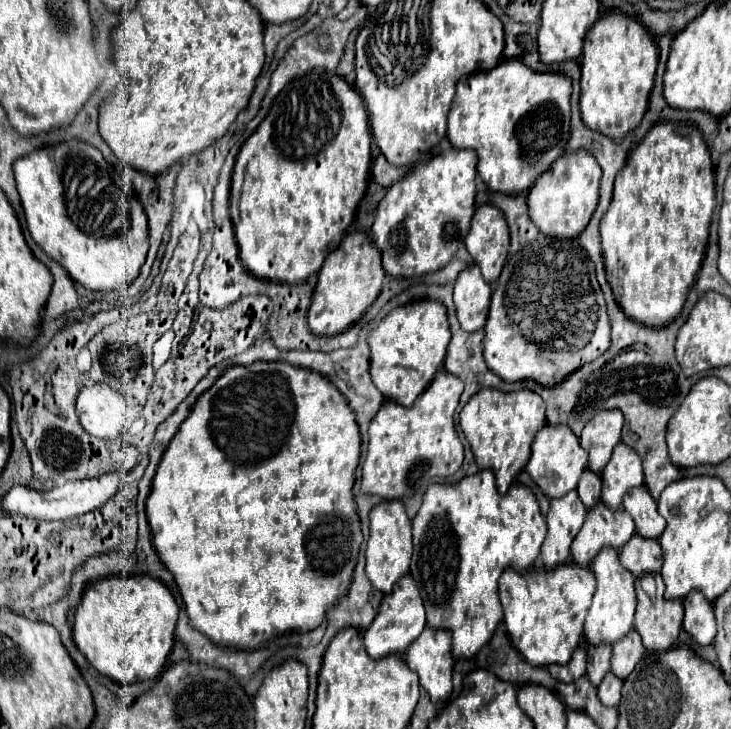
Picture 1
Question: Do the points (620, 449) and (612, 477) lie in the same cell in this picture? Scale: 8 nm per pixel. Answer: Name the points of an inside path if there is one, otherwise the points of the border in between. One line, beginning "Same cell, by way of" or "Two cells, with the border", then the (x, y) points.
Same cell, by way of (620, 474)

